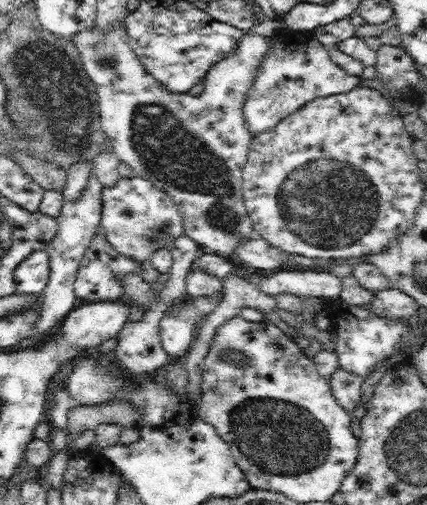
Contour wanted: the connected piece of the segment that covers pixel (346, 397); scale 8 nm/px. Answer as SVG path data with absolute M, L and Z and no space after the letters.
M339 367L329 380L333 396L336 398L338 405L341 405L351 417L354 415L355 408L362 397L361 386L365 380L360 375L349 373Z

